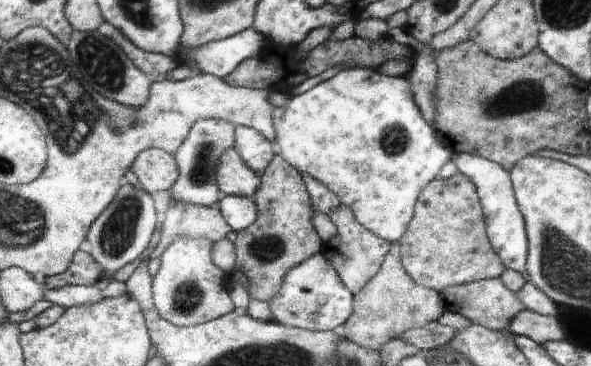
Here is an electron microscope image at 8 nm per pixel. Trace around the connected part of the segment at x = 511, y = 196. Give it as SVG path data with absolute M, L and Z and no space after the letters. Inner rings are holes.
M457 153L454 162L457 165L457 171L466 174L466 177L469 177L476 186L485 217L487 236L497 256L505 265L526 263L526 253L528 253L526 224L517 204L510 171L494 160L469 153Z

